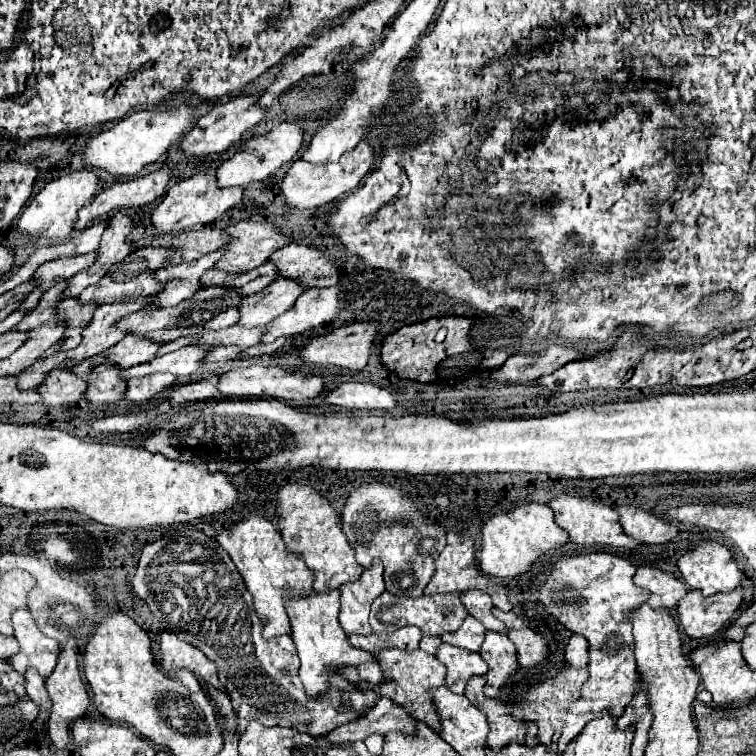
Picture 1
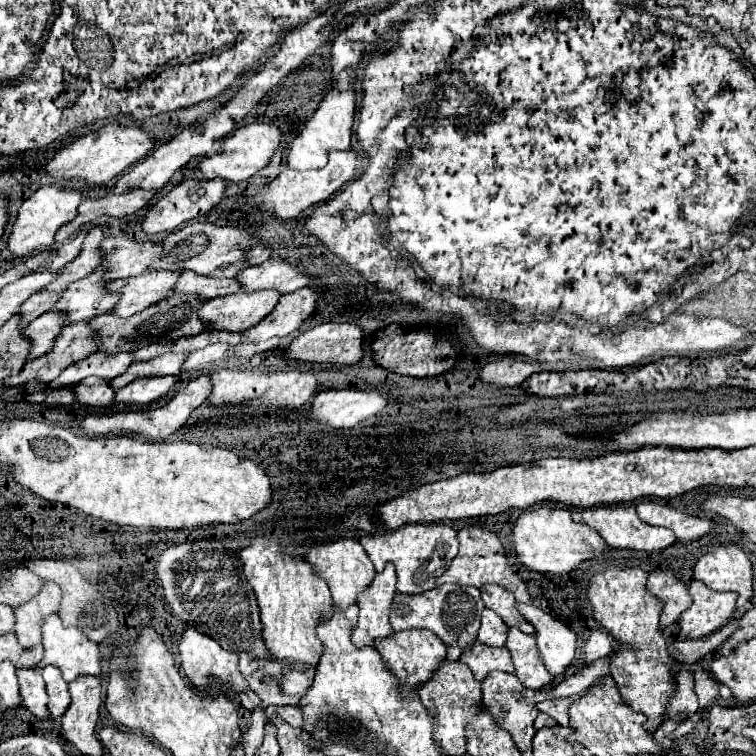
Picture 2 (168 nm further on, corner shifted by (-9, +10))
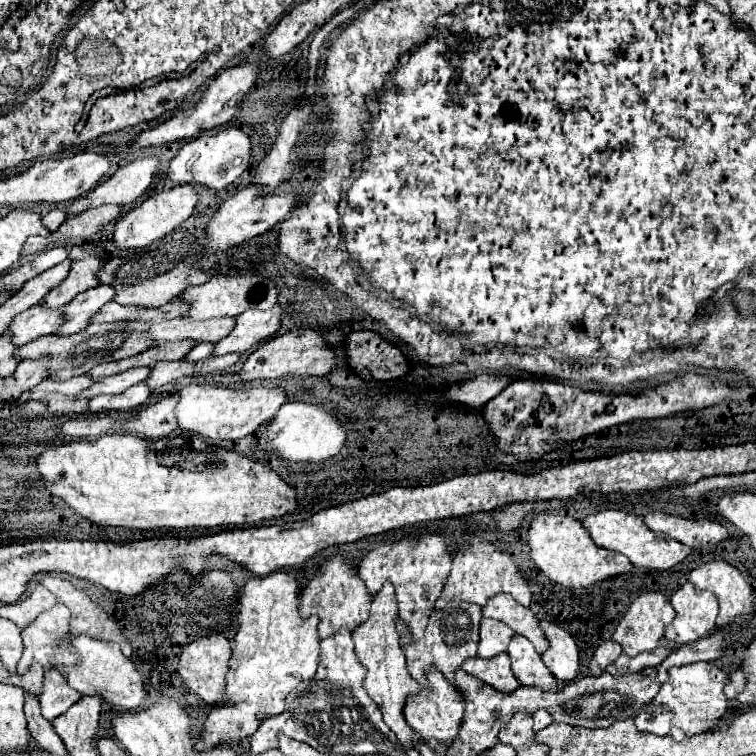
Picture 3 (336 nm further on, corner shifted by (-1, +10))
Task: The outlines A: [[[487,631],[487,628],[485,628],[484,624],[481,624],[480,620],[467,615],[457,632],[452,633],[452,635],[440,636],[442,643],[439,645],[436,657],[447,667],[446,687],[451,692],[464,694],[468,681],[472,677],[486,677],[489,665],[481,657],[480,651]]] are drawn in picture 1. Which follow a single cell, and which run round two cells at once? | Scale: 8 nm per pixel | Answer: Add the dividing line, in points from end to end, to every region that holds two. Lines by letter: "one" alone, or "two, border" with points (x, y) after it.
A: two, border (442, 643), (450, 643), (479, 653)

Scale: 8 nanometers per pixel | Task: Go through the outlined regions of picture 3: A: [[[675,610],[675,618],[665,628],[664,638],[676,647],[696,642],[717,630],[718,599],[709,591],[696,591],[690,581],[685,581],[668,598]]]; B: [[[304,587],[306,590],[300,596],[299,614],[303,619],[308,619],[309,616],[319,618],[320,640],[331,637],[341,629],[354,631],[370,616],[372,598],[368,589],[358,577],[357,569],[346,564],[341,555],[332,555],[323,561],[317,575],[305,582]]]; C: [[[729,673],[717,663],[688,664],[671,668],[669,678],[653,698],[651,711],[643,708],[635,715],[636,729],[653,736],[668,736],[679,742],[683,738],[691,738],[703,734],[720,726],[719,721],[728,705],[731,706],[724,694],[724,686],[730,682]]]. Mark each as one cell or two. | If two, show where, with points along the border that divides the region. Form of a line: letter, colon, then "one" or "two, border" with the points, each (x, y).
A: one
B: one
C: one

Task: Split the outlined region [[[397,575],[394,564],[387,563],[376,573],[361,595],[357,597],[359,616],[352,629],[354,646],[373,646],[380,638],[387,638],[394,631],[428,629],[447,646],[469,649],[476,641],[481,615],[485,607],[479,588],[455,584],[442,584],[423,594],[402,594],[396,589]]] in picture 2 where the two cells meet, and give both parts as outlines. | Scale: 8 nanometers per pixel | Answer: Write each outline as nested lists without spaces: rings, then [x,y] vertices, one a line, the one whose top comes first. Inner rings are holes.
[[[387,563],[357,597],[359,616],[351,635],[354,646],[373,646],[377,639],[387,638],[393,634],[389,614],[391,601],[397,592],[396,583],[394,564]]]
[[[446,583],[423,594],[397,591],[391,601],[389,621],[394,631],[428,629],[447,646],[469,649],[476,641],[484,607],[479,588]]]

